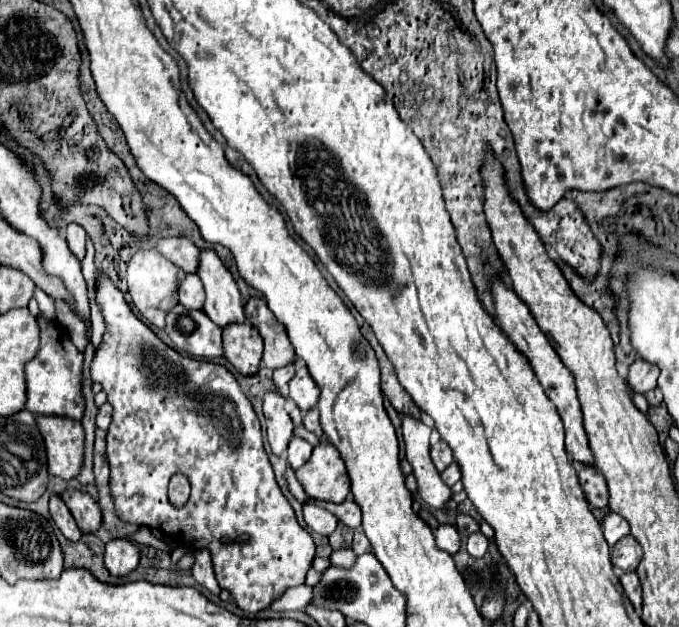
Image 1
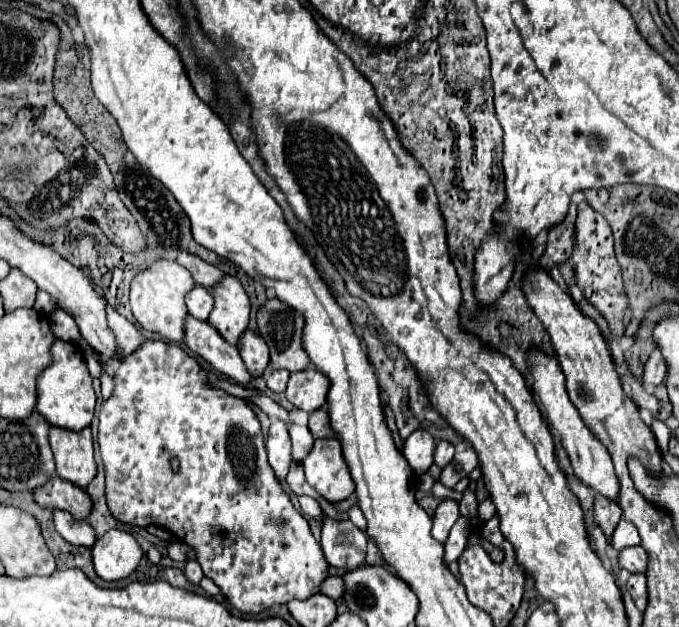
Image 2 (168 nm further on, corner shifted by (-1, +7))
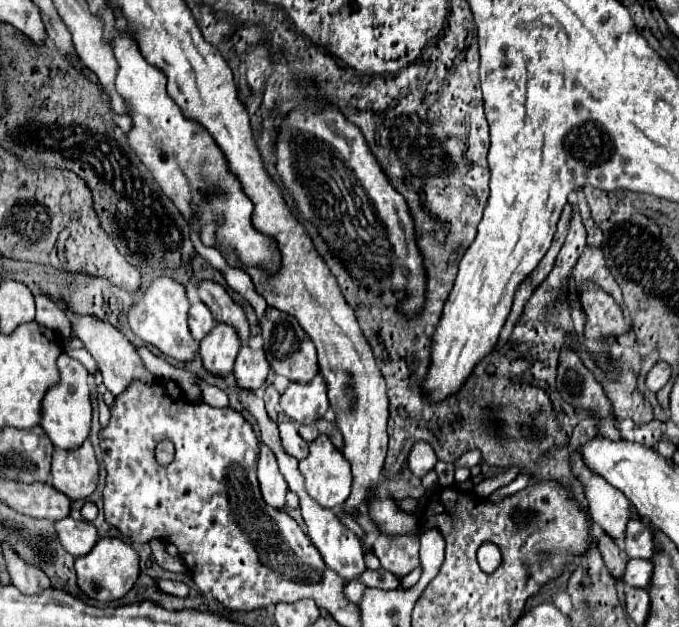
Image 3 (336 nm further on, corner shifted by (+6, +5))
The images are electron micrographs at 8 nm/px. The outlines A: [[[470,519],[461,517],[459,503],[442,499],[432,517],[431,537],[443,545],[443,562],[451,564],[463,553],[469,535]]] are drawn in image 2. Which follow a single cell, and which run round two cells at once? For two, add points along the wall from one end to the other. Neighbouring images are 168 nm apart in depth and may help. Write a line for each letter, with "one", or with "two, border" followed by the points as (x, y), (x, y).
A: two, border (460, 516), (450, 527), (443, 546)

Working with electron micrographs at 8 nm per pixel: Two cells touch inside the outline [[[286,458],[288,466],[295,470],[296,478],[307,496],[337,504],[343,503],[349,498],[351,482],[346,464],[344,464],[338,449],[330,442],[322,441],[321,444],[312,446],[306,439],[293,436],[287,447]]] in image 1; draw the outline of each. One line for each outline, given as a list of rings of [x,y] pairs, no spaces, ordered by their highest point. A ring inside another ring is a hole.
[[[293,436],[290,444],[287,447],[286,458],[287,464],[292,469],[297,470],[310,459],[312,455],[313,446],[306,439],[302,437]]]
[[[330,442],[313,446],[310,459],[295,470],[295,475],[305,494],[314,499],[339,504],[351,494],[346,464]]]

